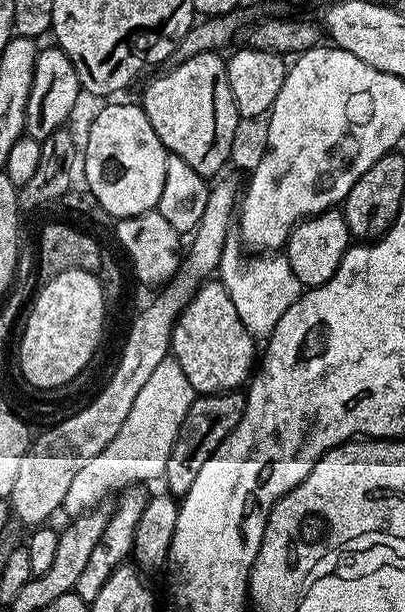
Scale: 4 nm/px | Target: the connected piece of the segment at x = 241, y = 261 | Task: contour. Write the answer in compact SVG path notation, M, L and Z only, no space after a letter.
M227 246L222 251L220 283L226 287L226 293L236 306L240 322L251 336L266 338L276 326L276 322L280 322L284 310L288 310L288 306L297 302L304 291L304 285L292 274L292 266L287 262L285 255L250 255L254 256L245 256L244 253L237 252L234 246Z

